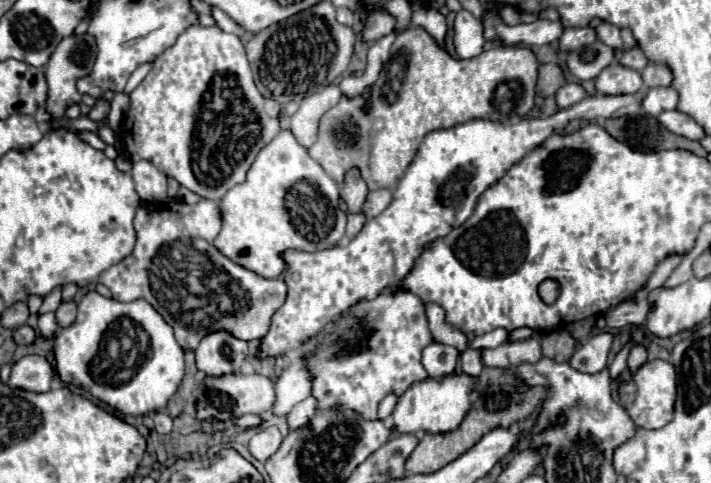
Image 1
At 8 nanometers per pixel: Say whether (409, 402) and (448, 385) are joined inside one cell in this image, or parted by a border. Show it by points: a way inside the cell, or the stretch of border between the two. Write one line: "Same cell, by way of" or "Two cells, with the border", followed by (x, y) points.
Same cell, by way of (403, 411), (410, 421)

